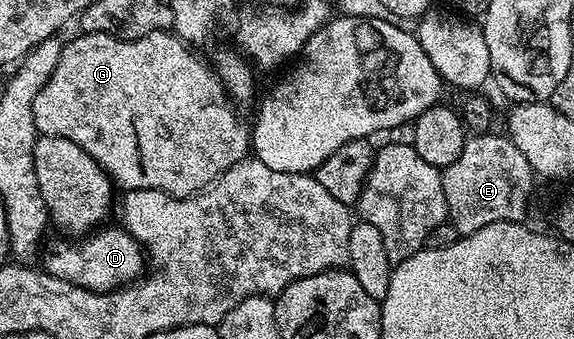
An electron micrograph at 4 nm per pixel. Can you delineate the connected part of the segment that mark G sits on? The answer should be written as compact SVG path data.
M155 31L146 37L137 39L115 39L112 35L103 35L102 33L77 34L77 39L67 40L62 49L62 55L58 59L58 65L55 66L54 73L46 85L39 91L35 99L35 123L37 130L43 135L62 136L67 140L74 141L98 165L105 173L113 176L117 184L121 183L124 191L141 191L142 189L155 189L155 191L164 191L167 195L183 197L186 195L195 195L197 191L202 191L210 187L212 183L223 173L228 171L233 165L245 158L250 151L250 127L246 122L236 116L236 111L231 107L230 96L224 90L223 83L216 77L216 72L211 66L208 67L195 55L193 48L185 43L183 39L168 31Z

